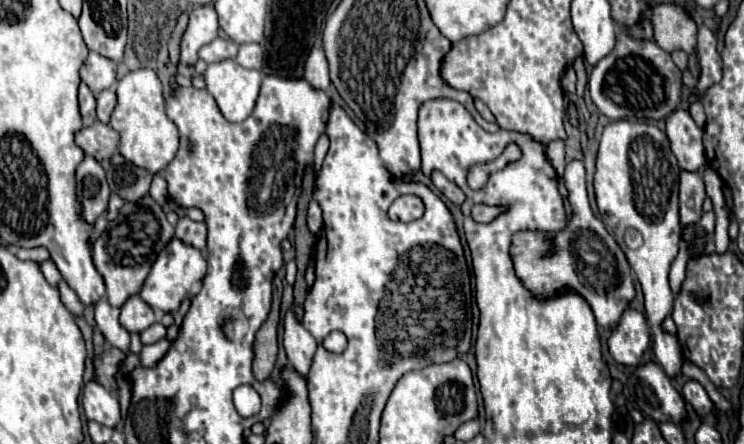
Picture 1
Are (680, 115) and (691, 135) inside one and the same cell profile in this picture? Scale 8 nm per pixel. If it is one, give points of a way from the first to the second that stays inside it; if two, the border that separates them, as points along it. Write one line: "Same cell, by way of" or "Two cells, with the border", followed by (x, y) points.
Same cell, by way of (692, 128)

